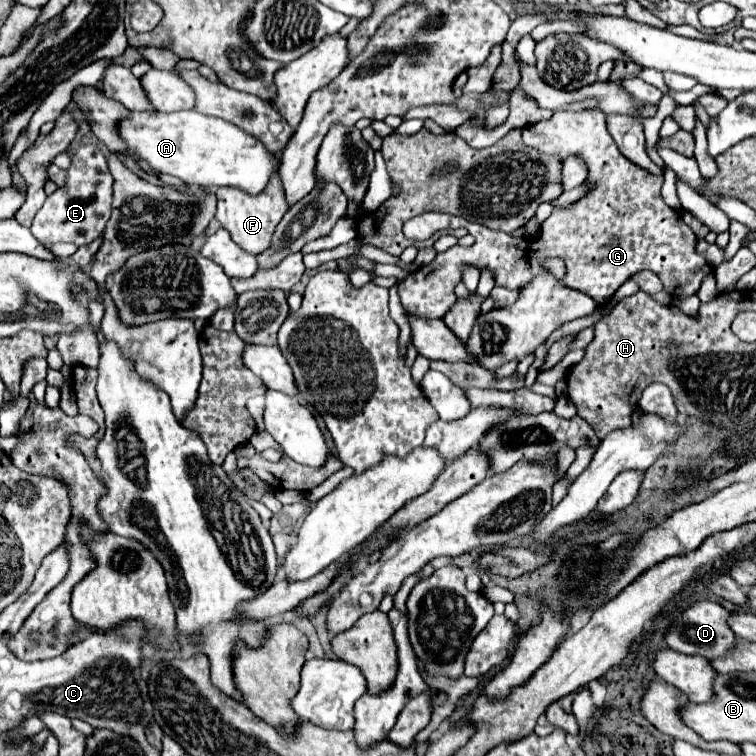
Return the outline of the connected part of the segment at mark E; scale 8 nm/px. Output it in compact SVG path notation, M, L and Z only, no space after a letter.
M95 144L79 146L73 152L65 184L47 196L43 208L37 212L31 232L45 246L55 242L73 242L77 246L91 244L105 230L111 216L111 190L113 178L107 168L107 158Z

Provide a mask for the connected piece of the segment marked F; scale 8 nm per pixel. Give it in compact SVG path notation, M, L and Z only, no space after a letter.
M277 174L271 178L267 188L257 196L249 196L243 190L237 190L237 188L217 188L215 196L217 196L217 214L215 214L215 218L217 218L219 226L225 228L231 234L231 238L245 252L249 252L253 256L265 252L271 246L275 226L281 222L283 214L289 210Z

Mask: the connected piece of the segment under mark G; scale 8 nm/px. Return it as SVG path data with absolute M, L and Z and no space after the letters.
M585 110L585 112L555 112L549 120L531 124L527 128L523 128L523 142L527 146L533 146L541 152L547 154L559 154L563 160L569 154L579 154L585 158L587 166L589 166L589 182L595 184L593 192L587 194L583 200L579 200L577 204L573 204L571 208L565 210L553 210L553 214L543 222L543 232L539 238L529 240L529 248L521 248L521 238L513 238L509 234L503 232L495 232L489 230L481 224L471 224L461 218L461 225L469 230L469 234L475 236L475 244L469 248L461 248L461 246L453 246L447 252L441 252L439 256L435 256L435 260L427 266L421 266L419 270L411 272L401 284L399 284L399 298L403 308L411 314L411 316L419 316L419 318L443 318L443 314L455 304L455 292L453 288L461 282L461 266L465 262L475 264L477 268L491 268L495 272L495 284L505 286L505 288L523 288L525 284L531 282L533 276L539 274L539 260L541 256L559 256L565 260L567 264L567 274L563 278L563 284L567 284L569 288L575 288L583 294L589 294L593 300L597 300L597 304L605 304L613 292L625 282L629 280L633 274L641 272L641 270L651 270L653 274L659 276L659 280L663 282L665 290L671 296L691 296L697 294L701 280L713 272L713 268L703 260L703 256L699 256L695 252L695 242L697 236L693 234L693 230L681 220L679 212L675 212L673 208L669 208L663 198L661 198L661 186L663 186L663 176L659 174L651 174L643 168L639 168L637 164L629 162L619 148L615 146L611 134L607 132L607 124L605 124L605 114L601 110Z

